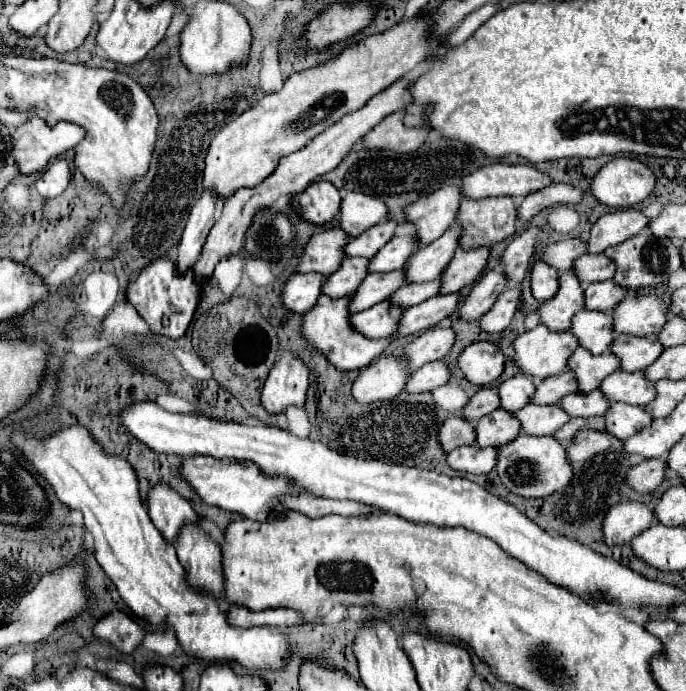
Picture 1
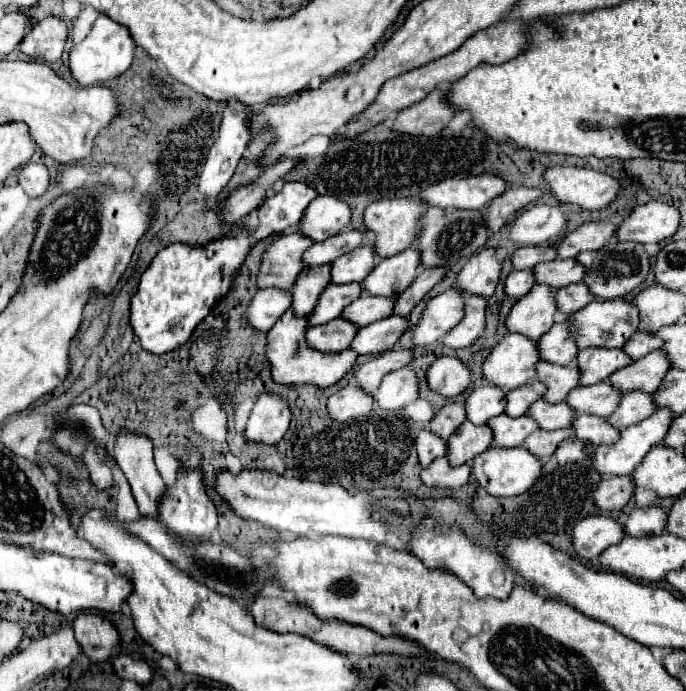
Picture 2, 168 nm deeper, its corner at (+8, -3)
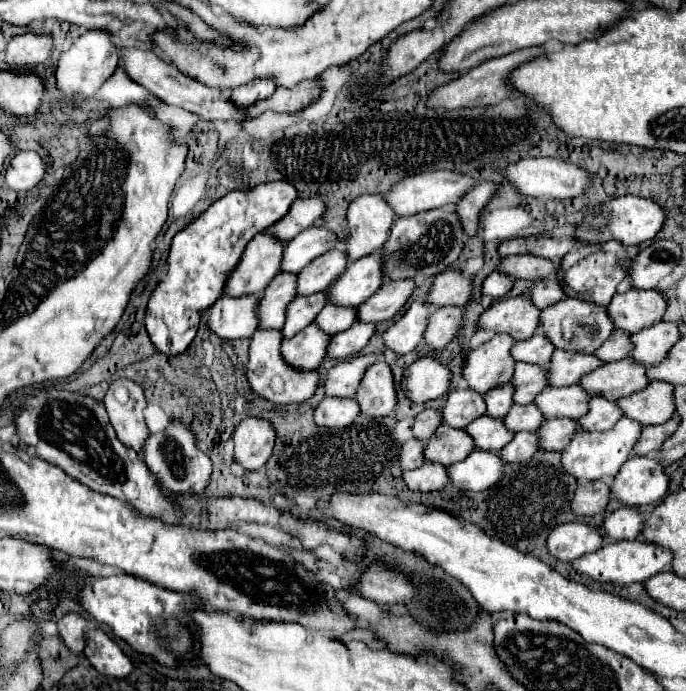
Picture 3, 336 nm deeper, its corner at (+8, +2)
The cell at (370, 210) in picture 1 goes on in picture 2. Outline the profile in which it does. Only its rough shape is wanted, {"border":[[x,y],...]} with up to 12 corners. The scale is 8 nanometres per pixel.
{"border":[[318,196],[298,230],[316,242],[350,224],[346,202]]}

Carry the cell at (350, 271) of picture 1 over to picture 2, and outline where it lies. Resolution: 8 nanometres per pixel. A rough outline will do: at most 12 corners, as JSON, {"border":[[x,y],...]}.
{"border":[[330,264],[312,266],[298,276],[292,308],[308,316],[328,288]]}

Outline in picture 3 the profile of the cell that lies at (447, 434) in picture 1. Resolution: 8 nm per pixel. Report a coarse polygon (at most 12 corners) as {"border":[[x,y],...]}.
{"border":[[418,439],[402,445],[400,467],[416,469],[424,465]]}

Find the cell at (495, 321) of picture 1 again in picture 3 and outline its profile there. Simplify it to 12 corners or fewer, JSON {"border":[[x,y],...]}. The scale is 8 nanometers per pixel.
{"border":[[438,307],[430,313],[424,343],[446,347],[458,333],[464,307]]}

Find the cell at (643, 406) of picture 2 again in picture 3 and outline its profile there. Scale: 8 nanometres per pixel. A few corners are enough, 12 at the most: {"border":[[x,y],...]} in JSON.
{"border":[[592,397],[580,429],[606,431],[622,413],[614,401]]}

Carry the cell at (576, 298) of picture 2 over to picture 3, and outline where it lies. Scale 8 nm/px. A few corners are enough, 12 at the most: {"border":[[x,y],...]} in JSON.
{"border":[[552,279],[536,281],[530,299],[538,309],[566,299],[562,285]]}

